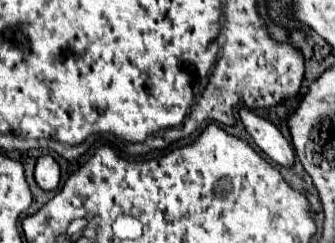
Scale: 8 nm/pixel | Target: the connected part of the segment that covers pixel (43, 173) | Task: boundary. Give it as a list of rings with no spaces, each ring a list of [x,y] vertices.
[[[41,155],[37,165],[35,165],[35,181],[37,181],[37,185],[41,189],[45,189],[45,191],[51,191],[51,189],[57,189],[59,179],[61,179],[61,171],[59,171],[57,161],[51,155]]]

